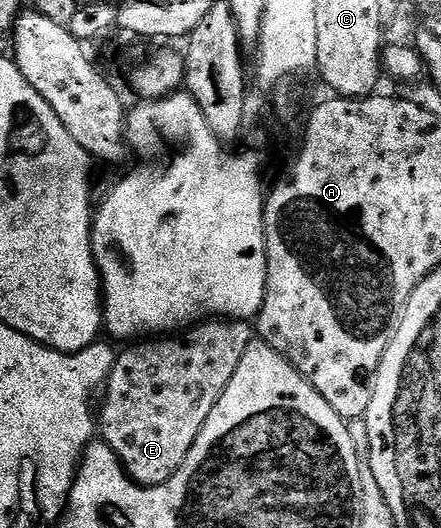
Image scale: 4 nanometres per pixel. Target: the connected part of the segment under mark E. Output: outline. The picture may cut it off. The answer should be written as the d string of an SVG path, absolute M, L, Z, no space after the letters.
M203 321L189 328L181 337L154 337L149 341L135 342L133 345L127 346L130 348L123 355L121 352L115 358L114 367L110 370L110 378L104 384L106 400L102 403L102 411L100 407L100 439L112 449L112 453L116 453L116 457L122 463L122 468L134 482L139 483L142 487L158 487L169 481L180 469L180 465L184 465L192 445L196 445L196 437L200 437L200 429L204 429L204 421L208 421L208 413L212 413L212 409L216 409L216 401L220 401L224 389L228 389L228 381L232 381L232 373L236 373L236 369L240 365L244 353L250 348L255 335L255 328L246 321Z

